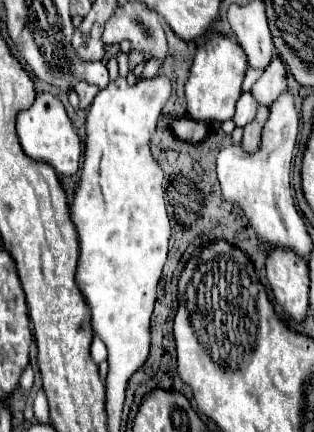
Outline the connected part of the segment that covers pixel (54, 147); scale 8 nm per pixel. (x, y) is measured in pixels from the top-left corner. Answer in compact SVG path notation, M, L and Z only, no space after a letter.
M50 92L38 94L34 104L18 114L18 138L20 138L22 150L24 150L24 154L28 154L28 158L50 164L56 170L56 174L72 176L78 172L82 142L66 114L62 100L56 98L54 94L50 94Z

